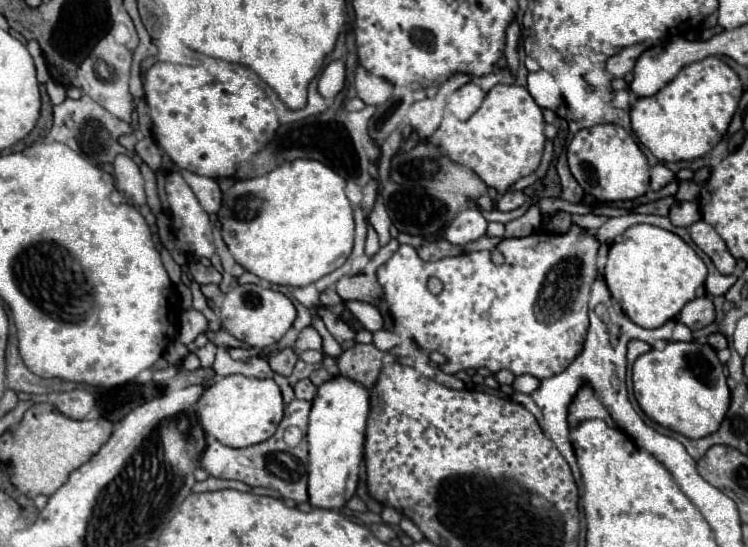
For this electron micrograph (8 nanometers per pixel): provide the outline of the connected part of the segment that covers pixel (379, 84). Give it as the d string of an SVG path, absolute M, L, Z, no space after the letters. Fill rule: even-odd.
M358 66L358 70L356 70L354 86L356 86L358 98L362 98L366 104L372 104L372 106L386 102L392 96L392 84L386 82L384 78L370 74L362 66Z

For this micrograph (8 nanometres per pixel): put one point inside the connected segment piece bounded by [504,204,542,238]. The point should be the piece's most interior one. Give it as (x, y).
(529, 223)

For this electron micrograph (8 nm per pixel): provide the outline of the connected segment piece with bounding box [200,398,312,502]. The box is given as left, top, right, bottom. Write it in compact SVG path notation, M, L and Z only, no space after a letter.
M294 398L286 408L284 408L284 418L276 430L276 434L260 444L248 446L248 448L228 448L220 444L218 440L210 438L206 452L200 460L202 468L214 476L214 478L228 478L228 480L240 480L246 482L248 486L264 486L280 492L282 498L292 498L294 502L306 502L308 500L308 490L306 490L306 480L308 480L308 444L302 440L296 448L286 446L284 433L290 426L298 426L302 432L306 432L308 426L308 412L310 412L310 402L308 400L298 400Z

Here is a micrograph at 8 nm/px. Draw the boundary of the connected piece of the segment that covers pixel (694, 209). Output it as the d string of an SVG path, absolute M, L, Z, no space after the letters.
M676 202L672 208L670 208L670 214L668 214L670 222L674 226L692 226L694 222L700 220L700 208L696 202Z

